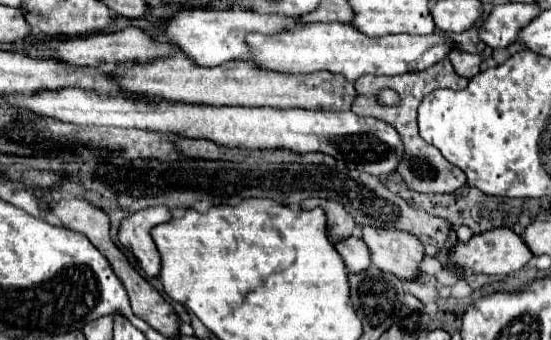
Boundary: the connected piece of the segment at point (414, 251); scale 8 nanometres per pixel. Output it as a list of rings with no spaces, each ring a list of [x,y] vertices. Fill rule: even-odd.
[[[366,226],[362,228],[362,240],[370,248],[372,264],[382,272],[390,272],[400,280],[416,280],[420,276],[424,244],[416,236],[402,230]]]

